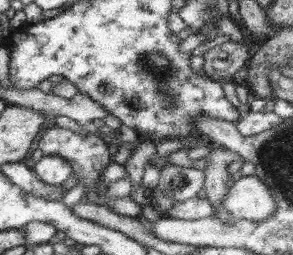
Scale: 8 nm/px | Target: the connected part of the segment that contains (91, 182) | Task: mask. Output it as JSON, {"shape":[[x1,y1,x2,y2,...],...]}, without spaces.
{"shape":[[53,125,46,127,46,132,38,140,38,148,46,156,60,156,72,164,72,173,78,174,78,186,84,186,86,194,80,202,90,204,100,204,108,206,110,210,124,214,124,216,139,217,142,205,130,199,118,199,106,197,110,184,102,180,102,172,110,164,110,152,108,151,109,140,92,128,88,136,85,133,72,132,70,129,61,128]]}

